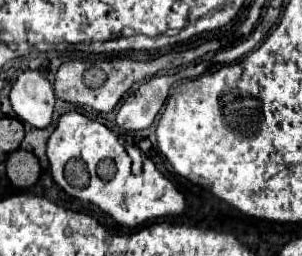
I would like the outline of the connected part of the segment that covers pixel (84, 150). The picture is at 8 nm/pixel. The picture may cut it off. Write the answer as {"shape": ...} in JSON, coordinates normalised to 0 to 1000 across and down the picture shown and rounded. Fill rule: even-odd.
{"shape":[[[219,441],[192,465],[152,574],[179,707],[238,770],[278,777],[364,832],[377,863],[424,895],[450,895],[523,848],[589,848],[609,832],[609,762],[510,652],[490,605],[470,605],[470,676],[437,684],[430,613],[377,520],[265,441]]]}

